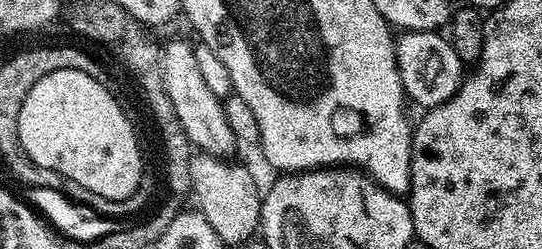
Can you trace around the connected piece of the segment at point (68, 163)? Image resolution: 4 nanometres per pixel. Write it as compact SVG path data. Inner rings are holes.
M52 71L52 75L44 75L32 91L28 91L28 99L24 99L24 107L20 107L20 123L18 134L20 143L41 169L56 171L80 187L85 187L95 195L104 199L128 199L132 191L144 179L142 173L142 149L138 146L138 137L134 134L134 125L126 118L122 105L106 90L101 81L92 79L92 75L84 75L84 71Z

